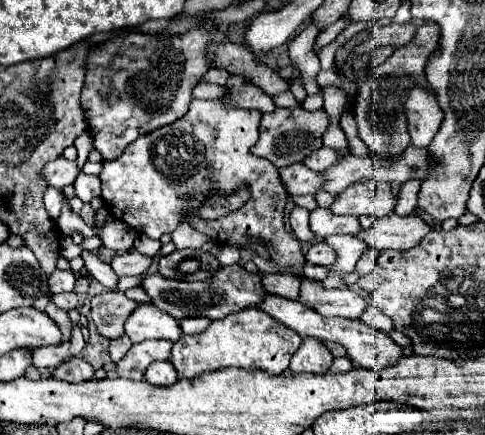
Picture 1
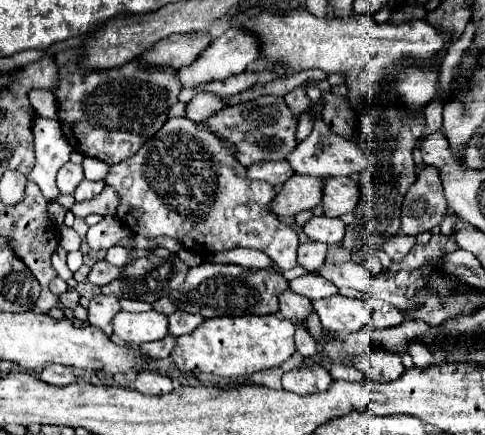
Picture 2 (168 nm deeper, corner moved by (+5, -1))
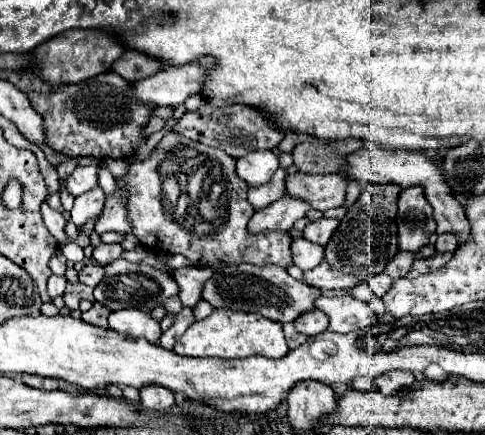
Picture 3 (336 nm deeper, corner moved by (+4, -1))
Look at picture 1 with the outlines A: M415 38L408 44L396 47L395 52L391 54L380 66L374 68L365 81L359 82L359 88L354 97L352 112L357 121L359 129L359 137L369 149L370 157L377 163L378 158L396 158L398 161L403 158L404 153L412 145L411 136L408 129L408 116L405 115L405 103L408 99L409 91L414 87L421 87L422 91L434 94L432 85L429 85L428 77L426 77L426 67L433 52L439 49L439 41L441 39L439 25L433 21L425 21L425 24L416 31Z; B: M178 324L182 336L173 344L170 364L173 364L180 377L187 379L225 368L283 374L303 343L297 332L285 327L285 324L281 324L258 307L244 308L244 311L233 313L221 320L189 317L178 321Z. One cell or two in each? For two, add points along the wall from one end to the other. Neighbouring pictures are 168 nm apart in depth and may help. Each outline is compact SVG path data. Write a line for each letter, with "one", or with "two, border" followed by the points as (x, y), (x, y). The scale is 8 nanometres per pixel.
A: one
B: two, border (212, 321), (199, 333), (182, 335)

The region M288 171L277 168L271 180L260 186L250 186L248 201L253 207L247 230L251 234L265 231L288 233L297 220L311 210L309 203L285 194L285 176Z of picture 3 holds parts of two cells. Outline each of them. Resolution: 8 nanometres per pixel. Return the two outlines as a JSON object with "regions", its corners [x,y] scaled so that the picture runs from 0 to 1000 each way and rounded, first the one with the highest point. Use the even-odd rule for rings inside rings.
{"regions":[[[[584,384],[571,386],[559,414],[536,428],[515,428],[511,439],[511,462],[524,485],[542,480],[569,457],[588,448],[588,405],[594,393]]],[[[588,446],[555,474],[524,485],[509,515],[509,529],[518,538],[546,531],[594,536],[612,506],[631,499],[641,478],[631,462]]]]}

